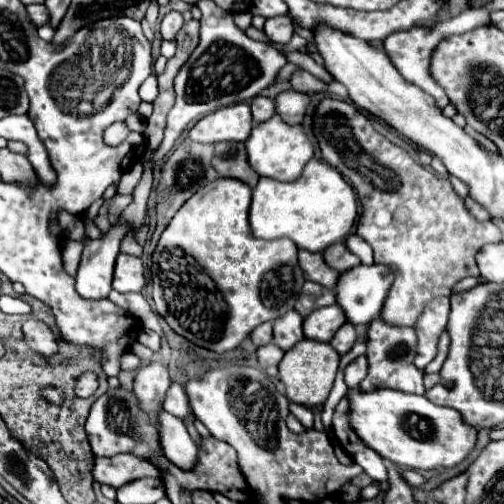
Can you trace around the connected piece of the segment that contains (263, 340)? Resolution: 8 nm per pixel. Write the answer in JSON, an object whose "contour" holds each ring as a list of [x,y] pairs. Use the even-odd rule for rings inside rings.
{"contour":[[[272,323],[266,325],[258,325],[258,329],[254,329],[254,333],[250,333],[250,339],[254,345],[266,345],[272,341]]]}

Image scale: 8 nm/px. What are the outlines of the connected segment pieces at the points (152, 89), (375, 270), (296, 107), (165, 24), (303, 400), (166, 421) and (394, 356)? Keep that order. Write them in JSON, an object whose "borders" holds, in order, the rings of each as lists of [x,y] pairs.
{"borders":[[[[154,73],[142,83],[140,97],[142,97],[142,101],[148,101],[148,103],[152,103],[158,97],[158,81],[156,81],[156,75]]],[[[384,263],[358,265],[340,275],[336,293],[338,305],[344,309],[350,323],[362,327],[380,315],[388,289],[394,281],[394,271]]],[[[294,89],[284,91],[276,97],[276,113],[290,125],[302,123],[308,105],[310,105],[310,95]]],[[[170,11],[170,13],[166,13],[166,17],[162,19],[162,29],[160,29],[160,33],[162,33],[162,37],[164,37],[166,41],[174,41],[174,39],[176,39],[176,33],[182,29],[182,25],[184,25],[182,15],[180,15],[178,11]]],[[[302,339],[298,345],[288,349],[284,359],[280,361],[280,381],[286,385],[286,397],[306,407],[322,405],[332,389],[334,377],[338,373],[338,363],[340,363],[340,355],[332,349],[330,343]]],[[[164,409],[160,413],[160,423],[162,423],[162,431],[160,431],[162,439],[160,441],[162,441],[166,457],[170,461],[174,461],[178,467],[190,469],[194,465],[198,447],[192,441],[192,437],[188,435],[184,423],[178,417],[166,413]]],[[[376,319],[370,329],[368,329],[368,375],[366,379],[360,383],[360,387],[364,391],[376,389],[376,387],[390,387],[390,389],[398,389],[398,391],[406,391],[406,393],[416,393],[416,395],[424,395],[424,385],[422,385],[422,371],[416,369],[416,365],[412,363],[416,357],[416,337],[414,337],[414,329],[406,327],[406,329],[394,329],[390,325],[386,325],[384,321]]]]}

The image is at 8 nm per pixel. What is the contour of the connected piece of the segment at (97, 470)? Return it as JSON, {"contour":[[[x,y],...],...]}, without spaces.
{"contour":[[[114,455],[110,459],[96,457],[92,475],[96,483],[118,489],[134,479],[160,477],[160,469],[156,469],[156,465],[150,465],[148,461],[142,461],[134,455]]]}

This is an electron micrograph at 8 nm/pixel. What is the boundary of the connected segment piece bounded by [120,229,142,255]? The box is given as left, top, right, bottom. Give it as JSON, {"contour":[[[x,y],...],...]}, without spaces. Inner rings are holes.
{"contour":[[[134,229],[128,233],[128,237],[124,237],[120,251],[126,255],[142,255],[142,247],[134,241]]]}

